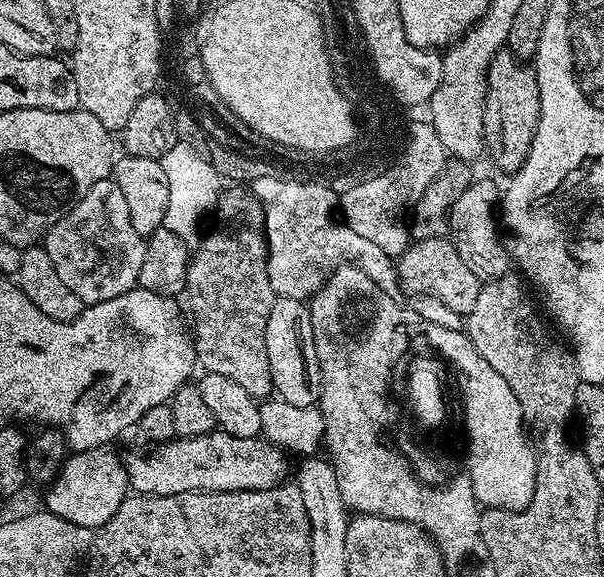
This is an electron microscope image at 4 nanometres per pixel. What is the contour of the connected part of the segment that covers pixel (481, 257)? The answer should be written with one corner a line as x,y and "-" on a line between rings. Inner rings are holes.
475,180
465,188
465,192
461,192
460,199
457,200
457,204
453,204
451,209
450,240
457,248
457,256
461,256
461,260
465,260
469,272
473,272
473,276
477,276
480,280
505,276
513,266
513,258
508,247
506,250
502,240
499,239
501,222
497,217
497,211
500,206
500,187
495,187
491,182

